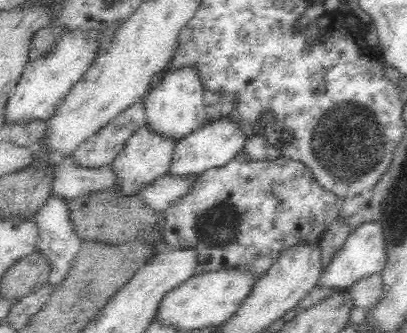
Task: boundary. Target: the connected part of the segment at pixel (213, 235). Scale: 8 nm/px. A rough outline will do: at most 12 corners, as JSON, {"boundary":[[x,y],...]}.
{"boundary":[[243,149],[166,209],[202,272],[263,275],[346,199],[304,161]]}

